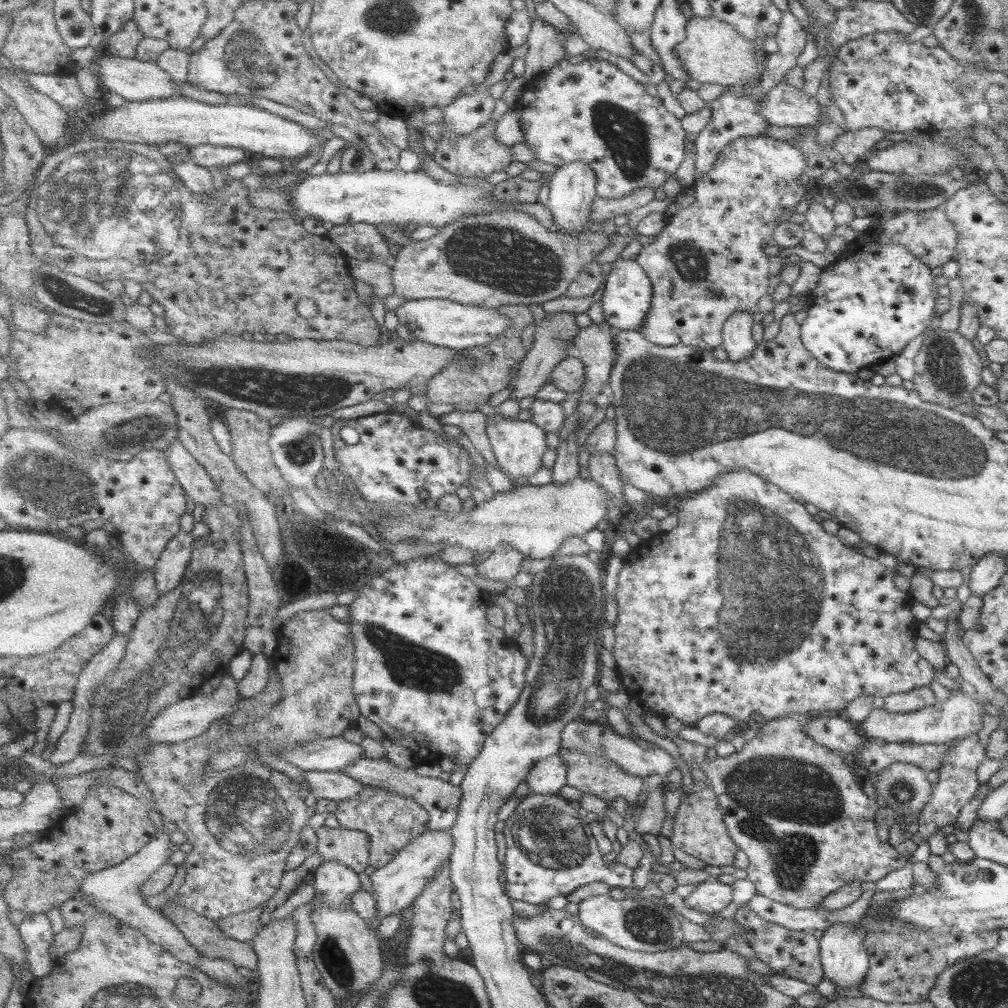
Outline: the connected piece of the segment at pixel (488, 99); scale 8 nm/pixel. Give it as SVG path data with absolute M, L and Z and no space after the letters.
M477 87L474 92L456 98L450 106L443 109L444 128L453 129L458 135L469 134L472 130L477 130L481 126L487 125L491 121L495 110L495 98L487 87Z

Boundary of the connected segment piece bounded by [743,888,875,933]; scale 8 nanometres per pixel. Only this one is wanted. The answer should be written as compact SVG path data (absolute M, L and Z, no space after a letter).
M875 888L863 891L851 904L837 910L817 908L794 909L779 902L769 900L759 893L747 901L745 905L764 921L785 928L803 932L825 931L829 926L844 925L844 923L860 922L864 912L868 910L869 899Z

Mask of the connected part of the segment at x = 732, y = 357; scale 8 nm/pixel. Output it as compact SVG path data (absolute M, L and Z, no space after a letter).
M739 311L733 313L722 326L722 347L727 353L727 361L737 362L747 358L755 348L753 342L751 312Z

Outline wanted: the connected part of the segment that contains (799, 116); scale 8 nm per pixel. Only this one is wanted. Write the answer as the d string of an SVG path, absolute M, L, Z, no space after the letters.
M783 81L761 96L760 101L759 115L763 115L769 125L811 129L819 126L822 108L816 97L809 98Z

